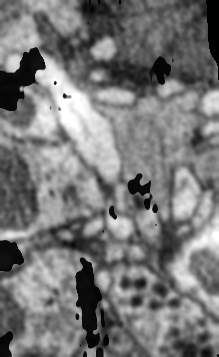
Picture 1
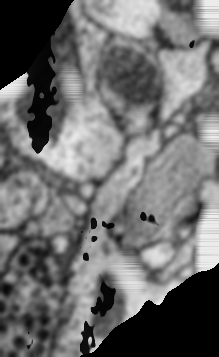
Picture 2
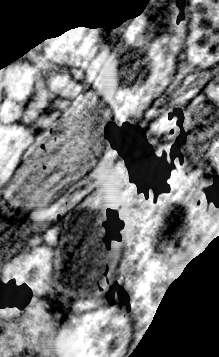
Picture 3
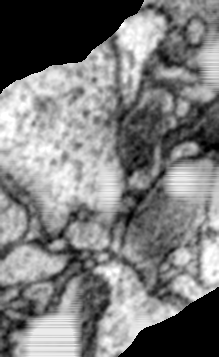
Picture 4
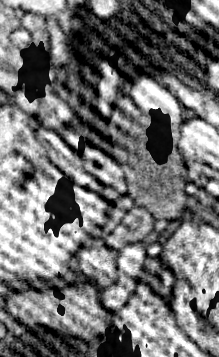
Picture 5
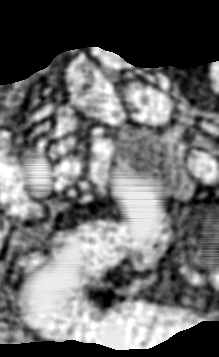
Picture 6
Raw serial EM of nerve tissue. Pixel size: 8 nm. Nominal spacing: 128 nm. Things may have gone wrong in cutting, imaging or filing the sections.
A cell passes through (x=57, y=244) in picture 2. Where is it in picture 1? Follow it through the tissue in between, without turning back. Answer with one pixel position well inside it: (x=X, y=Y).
(x=136, y=255)

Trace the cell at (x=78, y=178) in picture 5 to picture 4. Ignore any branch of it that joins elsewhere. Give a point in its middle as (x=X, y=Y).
(x=138, y=38)

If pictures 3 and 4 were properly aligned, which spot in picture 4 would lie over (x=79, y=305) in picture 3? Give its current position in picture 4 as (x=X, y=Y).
(x=154, y=70)

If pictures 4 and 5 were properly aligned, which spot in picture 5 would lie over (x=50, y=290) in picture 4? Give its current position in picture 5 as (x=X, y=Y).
(x=144, y=298)

